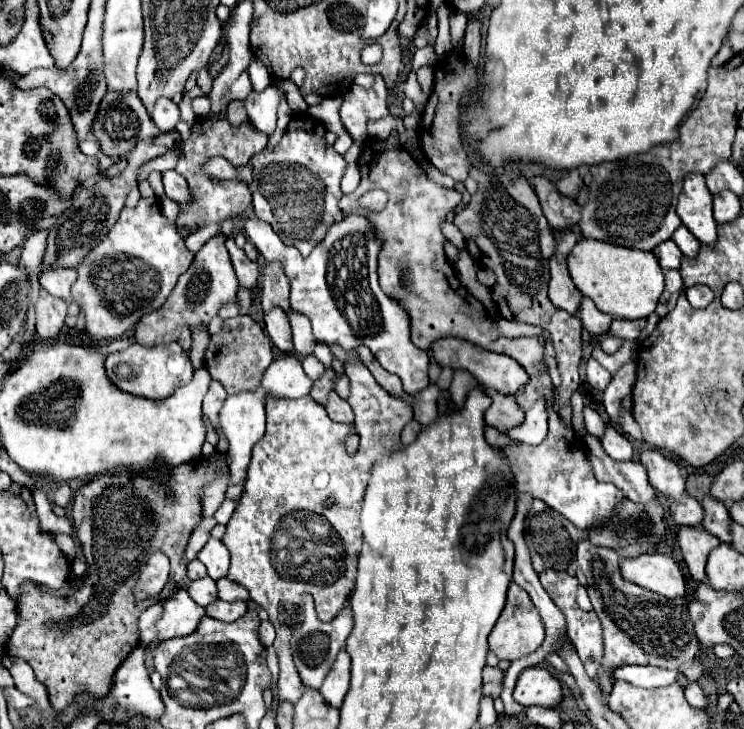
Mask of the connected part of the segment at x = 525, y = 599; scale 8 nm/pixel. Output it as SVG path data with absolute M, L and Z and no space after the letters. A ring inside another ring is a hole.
M511 583L509 591L507 591L507 603L505 603L505 607L501 611L501 617L497 619L491 635L489 635L491 651L499 659L515 661L515 659L521 659L521 657L533 653L535 649L539 649L541 643L543 643L543 635L545 635L545 631L543 631L539 613L535 611L535 605L531 603L529 595L517 583Z

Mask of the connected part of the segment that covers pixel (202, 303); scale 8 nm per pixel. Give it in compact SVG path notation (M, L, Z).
M211 237L201 251L195 255L191 267L179 277L175 289L171 291L167 303L163 303L157 311L143 315L143 319L139 319L137 327L135 327L135 339L141 345L161 345L161 343L171 343L177 341L181 335L183 327L189 327L191 331L195 327L207 327L209 321L217 315L217 311L229 303L235 301L237 295L237 275L233 271L229 253L225 249L225 239L219 237Z

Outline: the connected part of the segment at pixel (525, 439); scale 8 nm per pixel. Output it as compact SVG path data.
M535 403L535 407L531 411L525 413L525 421L509 431L505 431L503 435L507 435L513 441L527 443L537 446L545 439L547 435L547 413L545 413L545 403Z

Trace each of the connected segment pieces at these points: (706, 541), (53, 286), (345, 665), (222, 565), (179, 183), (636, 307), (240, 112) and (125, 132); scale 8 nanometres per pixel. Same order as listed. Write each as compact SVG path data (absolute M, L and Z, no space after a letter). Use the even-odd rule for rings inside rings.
M681 527L677 541L679 541L681 553L689 567L691 577L697 583L703 583L707 557L715 547L719 547L719 539L715 539L713 535L707 535L707 531L703 531L703 527L699 527L699 531L695 531L695 527Z
M47 269L39 277L39 283L49 295L57 295L63 301L71 303L71 285L75 283L75 279L77 279L75 269Z
M343 649L343 651L339 651L337 661L333 663L333 667L331 667L327 679L323 681L323 687L319 689L319 693L323 695L323 699L331 707L339 709L347 689L349 689L349 653Z
M209 539L205 547L199 551L197 559L207 567L207 573L211 579L221 579L227 575L229 569L229 551L219 539Z
M165 171L163 173L163 187L165 187L165 195L177 203L185 203L191 201L189 195L189 187L187 181L177 173L177 171Z
M583 235L573 247L567 265L575 287L585 297L593 299L593 303L597 303L597 309L613 315L615 319L649 317L655 311L657 301L665 287L663 269L659 267L659 261L655 259L653 253L627 249L605 241L595 241Z
M231 101L231 103L229 103L227 119L229 119L233 131L247 119L247 111L245 111L245 107L243 107L243 101Z
M107 91L99 103L99 111L93 121L93 133L95 133L95 139L101 147L101 151L105 155L115 157L115 155L127 155L135 147L137 141L151 139L151 137L159 135L161 131L155 127L151 117L147 115L147 109L143 107L143 103L135 91L129 91L129 93Z

